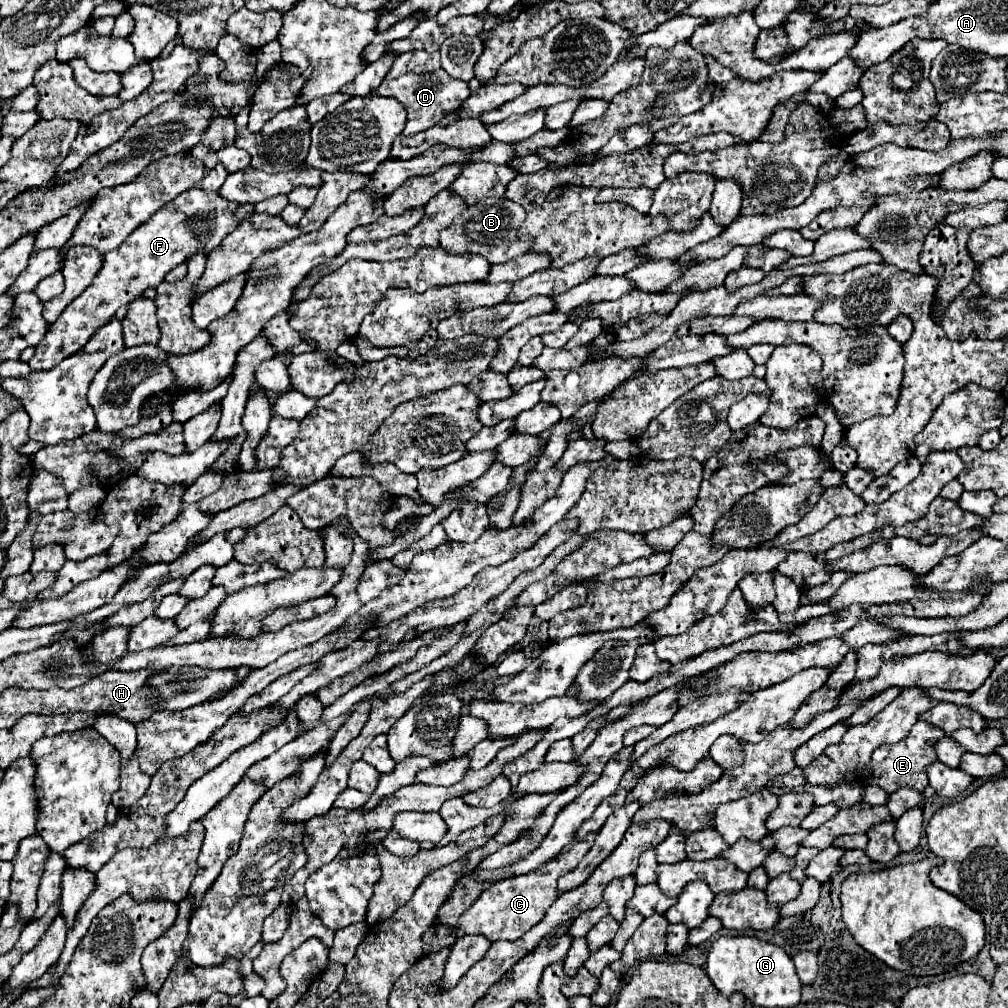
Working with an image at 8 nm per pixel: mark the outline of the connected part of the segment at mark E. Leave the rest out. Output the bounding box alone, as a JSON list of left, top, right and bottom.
[862,722,944,794]

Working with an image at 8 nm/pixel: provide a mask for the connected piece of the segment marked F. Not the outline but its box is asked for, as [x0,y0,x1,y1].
[28,188,238,370]

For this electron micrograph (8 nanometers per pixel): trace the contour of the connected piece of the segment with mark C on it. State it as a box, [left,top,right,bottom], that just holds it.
[458,834,596,942]

